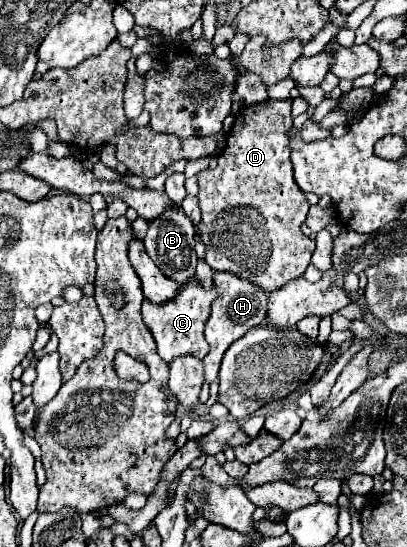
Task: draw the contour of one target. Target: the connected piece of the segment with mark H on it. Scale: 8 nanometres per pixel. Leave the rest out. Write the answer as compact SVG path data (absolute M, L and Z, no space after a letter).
M215 272L215 284L221 292L221 298L217 302L213 302L211 306L211 316L205 324L205 340L209 342L209 354L203 358L203 368L205 368L205 380L213 382L217 380L217 372L219 372L219 364L221 358L225 354L225 350L239 340L249 328L259 326L265 318L265 306L267 306L267 292L257 290L255 286L249 286L249 282L241 282L241 278L237 278L235 274L229 272Z

